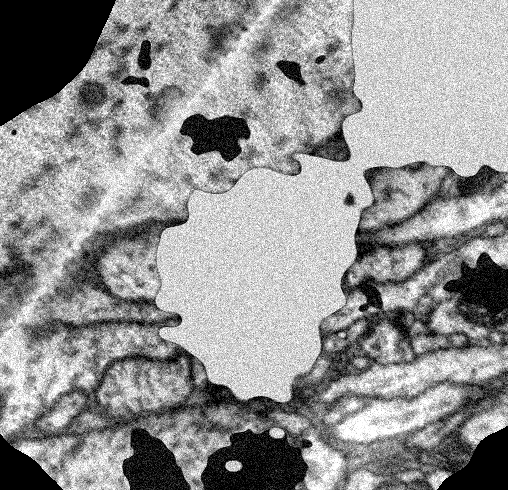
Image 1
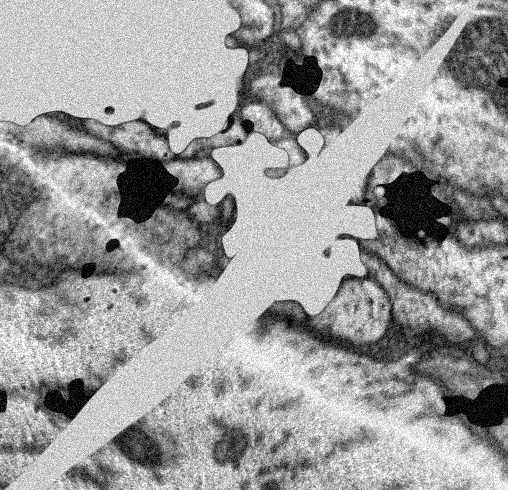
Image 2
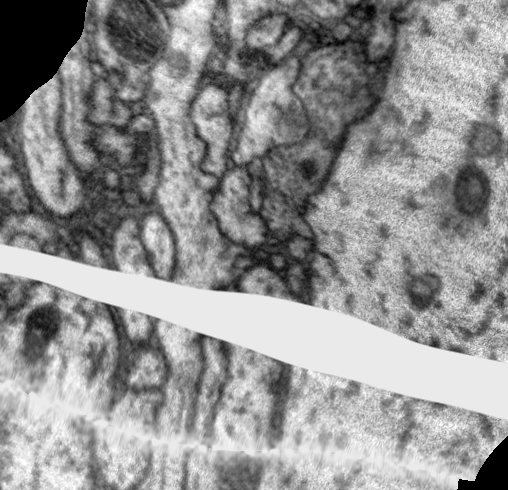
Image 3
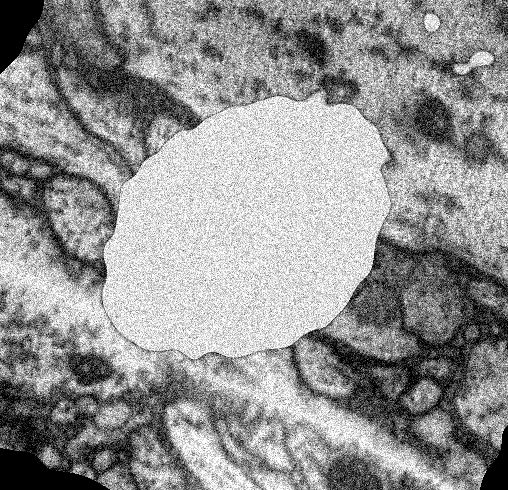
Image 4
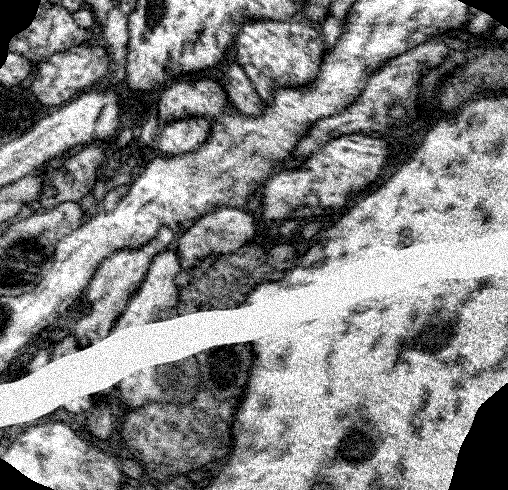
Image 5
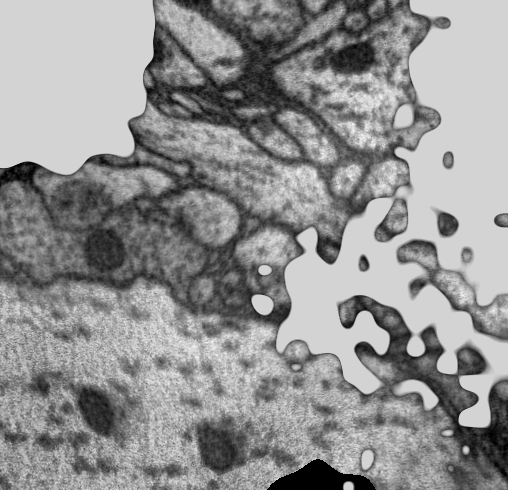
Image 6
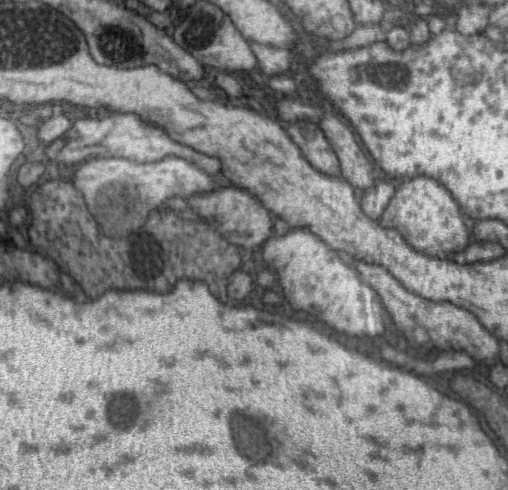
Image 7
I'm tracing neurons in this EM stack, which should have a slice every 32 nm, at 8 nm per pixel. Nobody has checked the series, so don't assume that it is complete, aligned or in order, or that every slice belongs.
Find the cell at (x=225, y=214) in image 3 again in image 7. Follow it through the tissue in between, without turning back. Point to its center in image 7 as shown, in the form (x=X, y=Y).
(x=237, y=214)

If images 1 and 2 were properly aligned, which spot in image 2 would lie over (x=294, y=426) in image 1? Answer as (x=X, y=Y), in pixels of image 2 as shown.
(x=296, y=40)

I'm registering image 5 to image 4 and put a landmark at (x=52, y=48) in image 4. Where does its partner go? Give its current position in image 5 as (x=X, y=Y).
(x=467, y=41)

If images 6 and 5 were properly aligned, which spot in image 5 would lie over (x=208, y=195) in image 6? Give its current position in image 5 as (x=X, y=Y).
(x=198, y=231)

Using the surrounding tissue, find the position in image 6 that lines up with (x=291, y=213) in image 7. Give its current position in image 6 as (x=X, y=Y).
(x=259, y=205)

